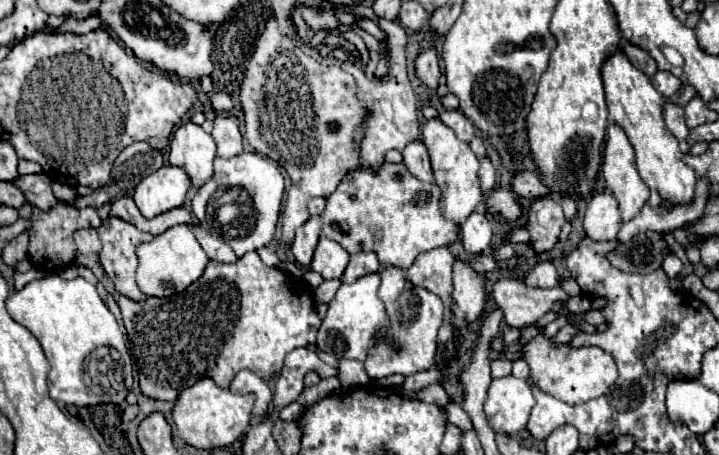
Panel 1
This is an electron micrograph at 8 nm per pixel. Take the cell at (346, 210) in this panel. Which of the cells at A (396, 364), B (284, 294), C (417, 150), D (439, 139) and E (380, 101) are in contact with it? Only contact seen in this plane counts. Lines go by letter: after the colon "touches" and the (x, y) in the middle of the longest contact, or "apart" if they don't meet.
A: touches (395, 265)
B: apart
C: touches (415, 176)
D: touches (440, 205)
E: touches (372, 169)

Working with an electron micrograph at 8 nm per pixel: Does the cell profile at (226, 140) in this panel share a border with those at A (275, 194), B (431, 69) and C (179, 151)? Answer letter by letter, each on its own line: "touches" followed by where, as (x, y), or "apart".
A: touches (230, 156)
B: apart
C: touches (215, 144)

